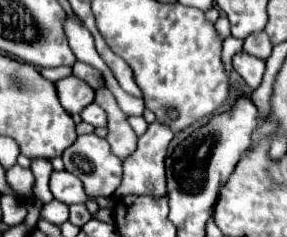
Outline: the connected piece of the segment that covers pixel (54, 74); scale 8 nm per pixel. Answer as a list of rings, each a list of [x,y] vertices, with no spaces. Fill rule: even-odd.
[[[55,67],[55,69],[41,69],[39,71],[43,77],[47,77],[49,81],[59,81],[59,79],[63,79],[63,77],[67,77],[67,75],[71,75],[71,67]]]

